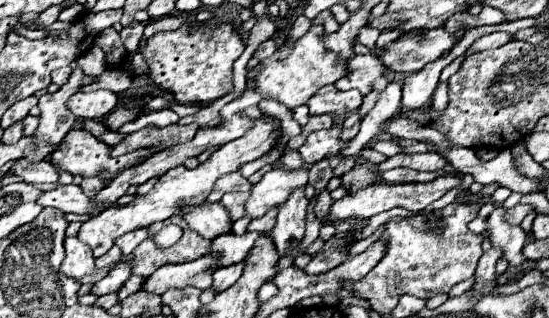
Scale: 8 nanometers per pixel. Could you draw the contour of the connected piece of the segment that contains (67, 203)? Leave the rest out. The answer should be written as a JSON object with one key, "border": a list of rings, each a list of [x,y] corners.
{"border":[[[68,184],[68,186],[58,186],[54,190],[44,192],[38,198],[40,206],[52,206],[62,212],[74,212],[74,214],[92,214],[100,204],[94,202],[92,196],[86,196],[80,186]]]}

